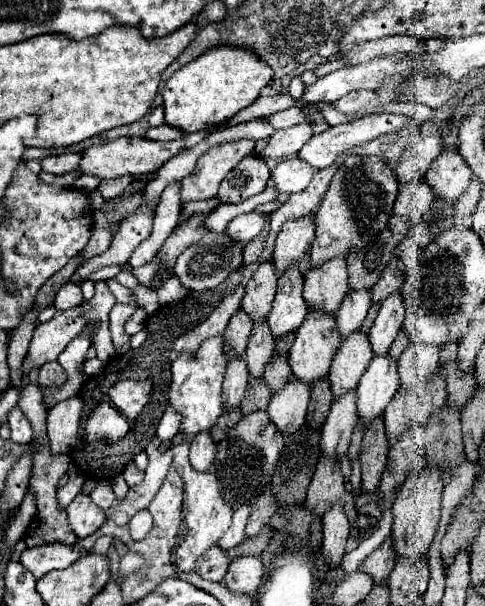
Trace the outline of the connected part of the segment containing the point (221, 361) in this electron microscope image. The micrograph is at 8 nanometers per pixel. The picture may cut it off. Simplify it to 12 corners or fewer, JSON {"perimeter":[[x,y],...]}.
{"perimeter":[[223,336],[171,362],[183,440],[223,412]]}

